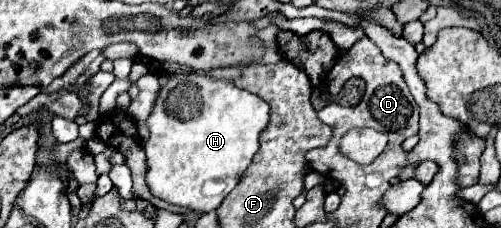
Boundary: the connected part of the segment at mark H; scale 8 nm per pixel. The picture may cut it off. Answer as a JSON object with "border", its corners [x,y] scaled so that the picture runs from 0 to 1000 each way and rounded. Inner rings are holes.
{"border":[[[395,316],[355,325],[351,351],[359,351],[359,368],[347,395],[331,377],[319,395],[307,491],[295,518],[299,605],[287,623],[295,719],[291,807],[303,860],[323,868],[347,904],[379,912],[387,930],[419,930],[443,895],[443,877],[467,833],[467,816],[479,798],[483,763],[499,728],[503,684],[515,667],[515,596],[539,526],[539,474],[511,412],[475,395],[459,351],[427,351]],[[387,395],[395,404],[399,474],[379,526],[359,526],[347,500],[371,500],[371,412],[383,412]]]}

